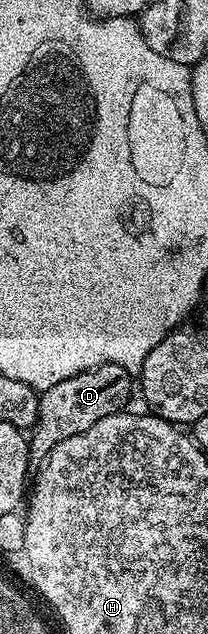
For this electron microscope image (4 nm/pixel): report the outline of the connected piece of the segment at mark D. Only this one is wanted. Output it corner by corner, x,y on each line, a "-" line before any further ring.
104,363
83,373
75,373
75,377
67,377
67,381
59,381
59,385
51,385
51,389
40,392
37,423
28,436
30,460
45,460
51,449
59,445
59,441
67,441
67,437
83,433
83,429
91,429
95,421
103,421
103,417
111,417
126,410
130,406
129,394
132,391
134,393
135,383
130,371
123,369
123,365

